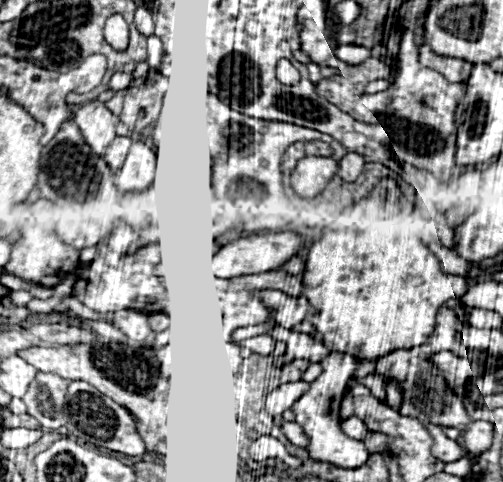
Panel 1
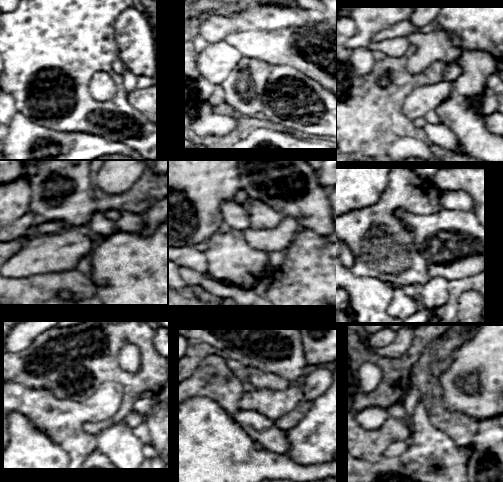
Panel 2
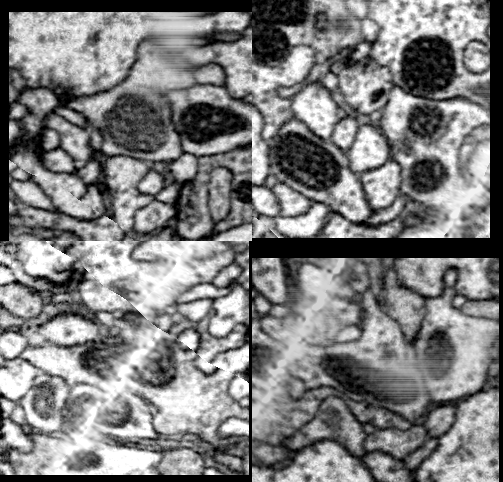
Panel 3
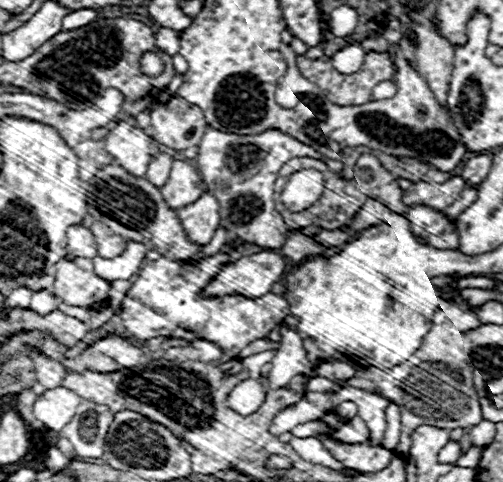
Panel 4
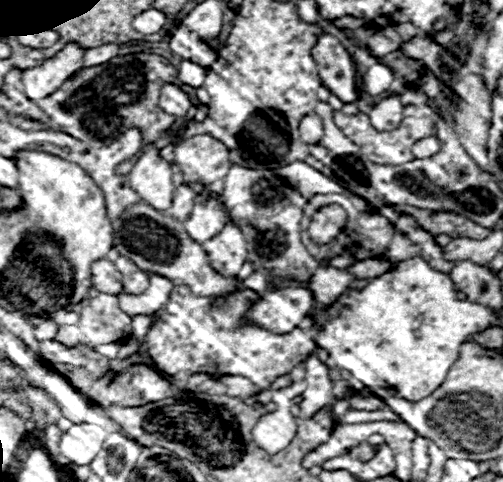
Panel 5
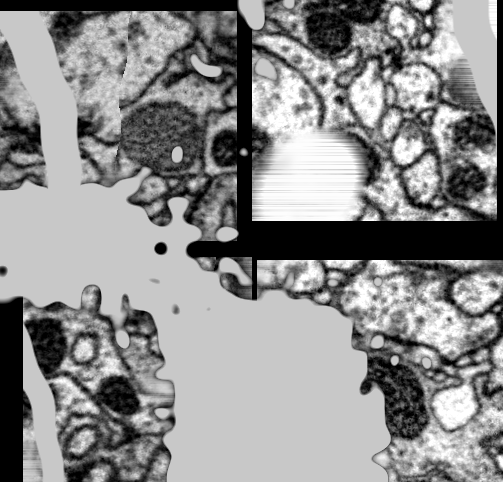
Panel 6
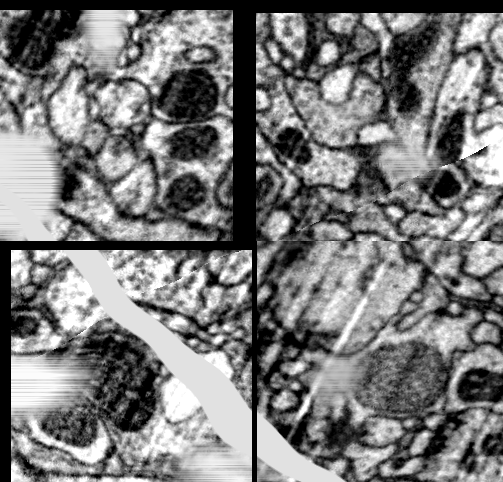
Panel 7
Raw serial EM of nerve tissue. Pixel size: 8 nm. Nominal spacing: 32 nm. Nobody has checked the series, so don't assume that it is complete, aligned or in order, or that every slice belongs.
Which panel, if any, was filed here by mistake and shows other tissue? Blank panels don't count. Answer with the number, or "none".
none

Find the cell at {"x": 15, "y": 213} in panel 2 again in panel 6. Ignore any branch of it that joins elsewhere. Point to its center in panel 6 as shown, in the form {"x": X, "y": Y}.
{"x": 422, "y": 181}

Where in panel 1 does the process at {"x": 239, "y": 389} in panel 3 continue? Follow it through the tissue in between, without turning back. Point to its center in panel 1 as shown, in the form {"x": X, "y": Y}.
{"x": 282, "y": 399}

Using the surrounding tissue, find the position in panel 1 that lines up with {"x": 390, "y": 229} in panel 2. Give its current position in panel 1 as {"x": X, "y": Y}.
{"x": 434, "y": 372}

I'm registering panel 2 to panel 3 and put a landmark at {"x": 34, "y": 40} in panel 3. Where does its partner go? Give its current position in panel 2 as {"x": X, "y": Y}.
{"x": 136, "y": 296}

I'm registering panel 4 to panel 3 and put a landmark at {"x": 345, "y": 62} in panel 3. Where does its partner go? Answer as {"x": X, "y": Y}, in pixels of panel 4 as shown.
{"x": 157, "y": 102}

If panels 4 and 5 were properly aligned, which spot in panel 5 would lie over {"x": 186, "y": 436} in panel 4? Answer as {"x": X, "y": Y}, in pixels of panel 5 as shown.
{"x": 214, "y": 472}

